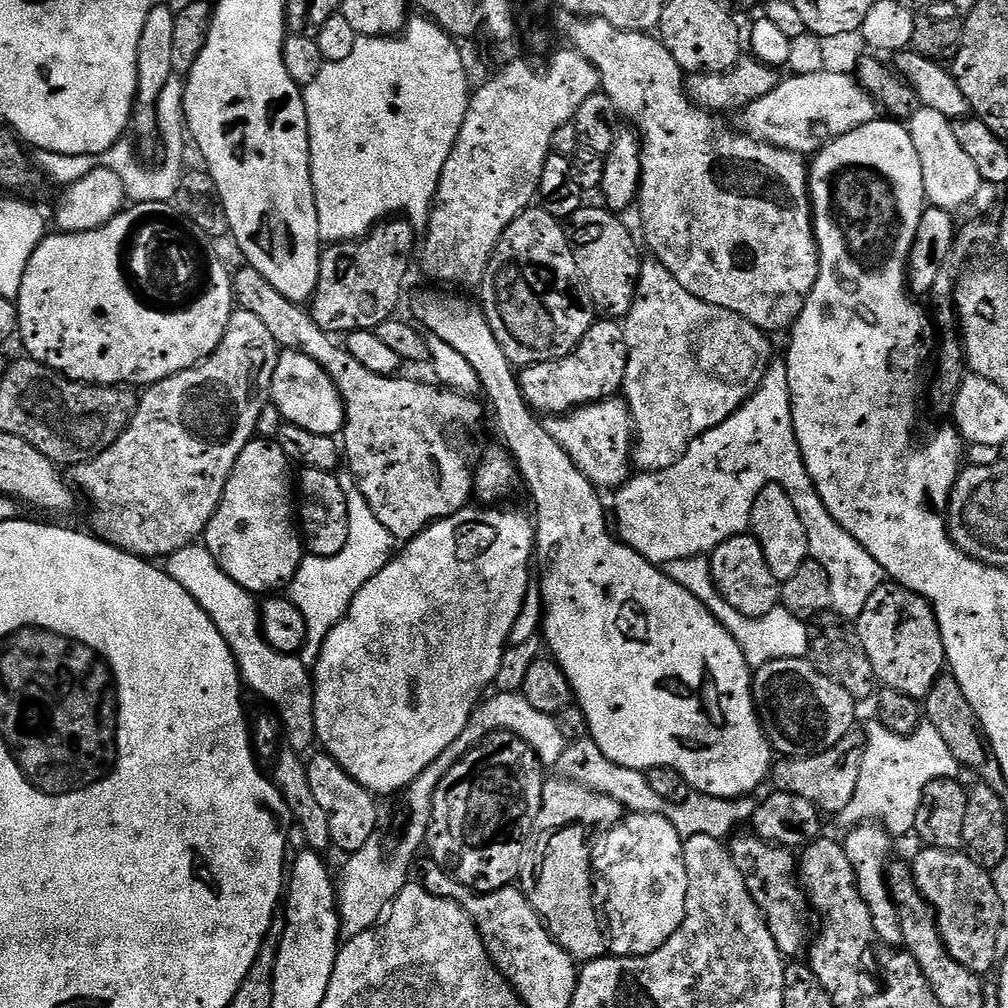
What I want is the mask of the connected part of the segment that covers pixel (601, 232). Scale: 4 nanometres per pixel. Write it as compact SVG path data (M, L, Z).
M585 206L573 214L568 241L572 244L574 262L578 262L578 270L592 296L593 304L605 317L624 318L636 301L642 263L641 245L638 240L636 245L631 230L620 221L623 219L617 213L608 211L607 207L599 207Z

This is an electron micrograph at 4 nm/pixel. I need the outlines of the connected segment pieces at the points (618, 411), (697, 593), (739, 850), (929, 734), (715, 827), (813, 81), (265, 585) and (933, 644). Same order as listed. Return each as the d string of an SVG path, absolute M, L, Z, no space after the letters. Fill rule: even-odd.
M613 398L601 400L599 404L586 404L583 408L575 408L570 414L557 416L549 421L547 421L546 427L550 438L554 438L554 442L558 442L558 446L562 446L562 450L570 456L574 466L578 466L578 470L582 470L585 478L591 484L596 485L597 489L612 488L611 490L616 490L620 485L628 483L630 479L628 464L630 468L630 461L634 456L634 425L632 414L623 399Z
M707 555L678 558L678 562L663 565L663 569L670 582L678 582L682 590L690 590L690 594L694 594L694 598L698 598L698 602L702 602L702 606L706 606L706 610L710 610L710 614L714 614L714 618L718 618L718 622L722 622L726 630L730 630L734 642L742 646L742 654L746 654L749 668L755 670L766 666L766 662L807 657L809 625L794 614L790 614L783 606L770 610L770 614L757 620L746 618L746 614L738 614L738 610L734 610L734 606L730 606L730 602L722 598L712 577L712 561Z
M752 830L737 831L731 837L730 847L734 866L742 870L742 878L746 878L746 890L750 890L750 898L754 898L754 902L762 910L780 955L785 958L799 957L796 955L800 951L801 955L810 944L810 905L808 895L800 887L797 857L789 849L781 848L779 844L766 842Z
M879 722L866 731L864 761L858 778L858 790L850 798L850 806L838 814L847 826L882 822L893 837L911 833L916 826L918 806L931 780L951 780L961 775L960 763L950 754L942 734L930 723L921 723L919 730L909 736L899 736Z
M591 738L586 740L573 740L568 749L558 758L555 771L559 779L569 780L575 784L581 784L589 788L591 792L606 794L614 798L629 813L656 814L666 818L678 830L681 838L706 834L709 838L718 838L727 841L741 826L751 821L756 812L757 801L752 796L738 796L735 800L730 798L714 798L713 796L701 796L689 794L686 802L666 802L657 794L648 781L647 775L639 768L627 768L618 766L598 750L598 746Z
M827 71L781 79L766 98L743 109L743 131L755 140L765 140L779 148L801 154L815 154L858 126L877 119L878 105L855 75Z
M254 438L244 447L242 454L238 454L238 462L234 462L234 470L230 470L230 478L226 482L226 490L222 490L220 505L216 507L216 513L212 515L207 528L204 530L202 543L204 547L210 550L210 554L214 554L214 562L218 562L218 566L222 566L222 570L226 570L226 574L230 578L234 578L234 582L238 582L238 586L242 586L247 592L253 594L261 594L260 592L272 594L288 586L292 579L294 579L296 571L299 570L299 566L306 555L302 532L298 527L298 516L294 511L294 472L292 476L292 471L294 471L292 461L286 458L286 454L282 454L282 446L278 446L275 439Z
M882 582L878 590L870 594L870 602L866 602L866 610L862 610L860 617L854 621L854 627L858 638L862 638L862 647L870 658L870 666L874 666L877 681L885 689L906 694L917 702L930 694L934 682L945 671L946 661L942 634L929 600L898 583Z

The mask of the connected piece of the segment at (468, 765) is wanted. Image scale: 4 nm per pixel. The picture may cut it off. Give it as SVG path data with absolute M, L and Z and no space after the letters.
M490 734L438 782L426 852L458 884L477 894L499 892L520 875L526 841L543 806L546 769L521 736Z

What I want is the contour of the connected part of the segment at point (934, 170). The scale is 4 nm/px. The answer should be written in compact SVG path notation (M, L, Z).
M923 106L912 113L912 119L906 124L910 138L914 142L914 150L918 150L918 162L922 162L922 182L924 183L924 199L933 208L964 208L975 201L982 183L974 161L966 155L966 150L954 138L952 120L944 116L936 108Z

